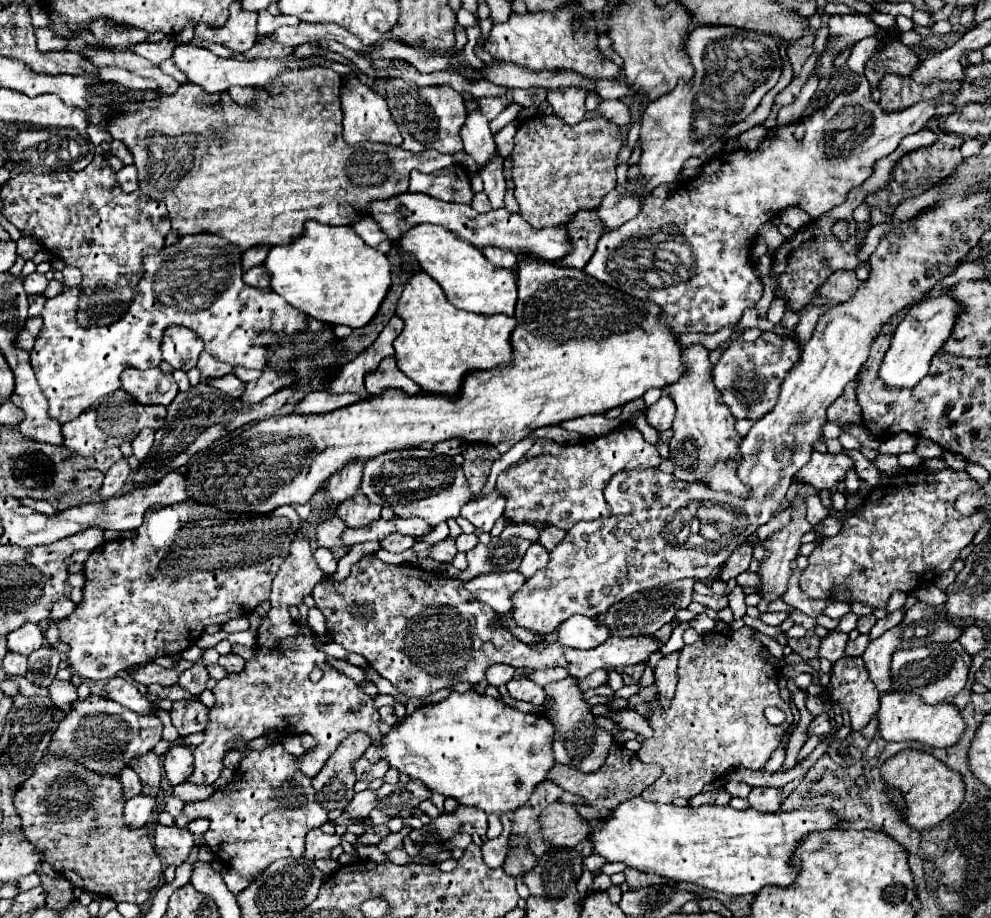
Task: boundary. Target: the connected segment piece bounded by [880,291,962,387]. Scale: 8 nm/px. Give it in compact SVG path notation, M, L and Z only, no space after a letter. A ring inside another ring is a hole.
M944 291L910 307L904 321L898 325L892 337L892 345L880 365L882 381L890 387L914 387L928 373L932 357L942 349L944 341L950 337L958 315L962 315L962 303L954 301L954 297L946 295Z

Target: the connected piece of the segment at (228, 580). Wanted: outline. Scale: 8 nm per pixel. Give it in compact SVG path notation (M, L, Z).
M190 499L170 507L150 507L134 537L100 545L84 563L84 601L66 621L58 623L62 641L70 645L72 671L92 681L112 679L130 665L148 663L160 655L180 655L208 625L222 627L234 617L252 613L262 599L270 597L272 579L300 527L300 517L290 505L268 515L218 511L218 507L190 503Z

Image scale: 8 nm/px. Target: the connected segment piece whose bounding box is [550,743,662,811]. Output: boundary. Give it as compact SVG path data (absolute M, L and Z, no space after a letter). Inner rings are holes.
M614 743L612 751L606 759L606 763L602 765L600 771L596 773L580 773L570 765L554 765L554 769L550 771L550 781L558 783L564 791L574 793L574 795L582 795L592 807L600 809L600 811L610 811L614 807L618 807L618 803L624 803L626 799L640 795L648 785L652 785L658 775L662 775L662 767L658 765L646 765L642 763L636 753L628 751L624 745Z

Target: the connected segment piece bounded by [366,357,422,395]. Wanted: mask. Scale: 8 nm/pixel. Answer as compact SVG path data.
M394 357L384 359L380 363L378 371L366 377L366 391L370 395L382 395L388 389L400 389L406 395L416 395L416 393L422 391L412 379L408 379L406 375L402 375L402 371L398 371Z

